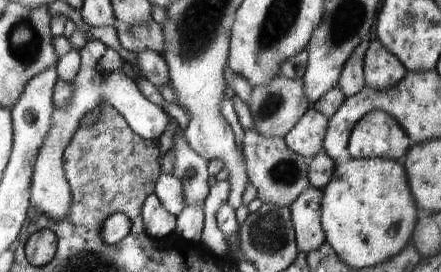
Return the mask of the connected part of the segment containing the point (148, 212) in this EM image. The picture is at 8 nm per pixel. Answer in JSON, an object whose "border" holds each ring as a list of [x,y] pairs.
{"border":[[[151,193],[143,206],[141,207],[143,228],[147,232],[147,236],[159,240],[163,236],[167,236],[174,232],[177,220],[173,214],[169,214],[163,204],[159,202],[159,198],[154,193]]]}

